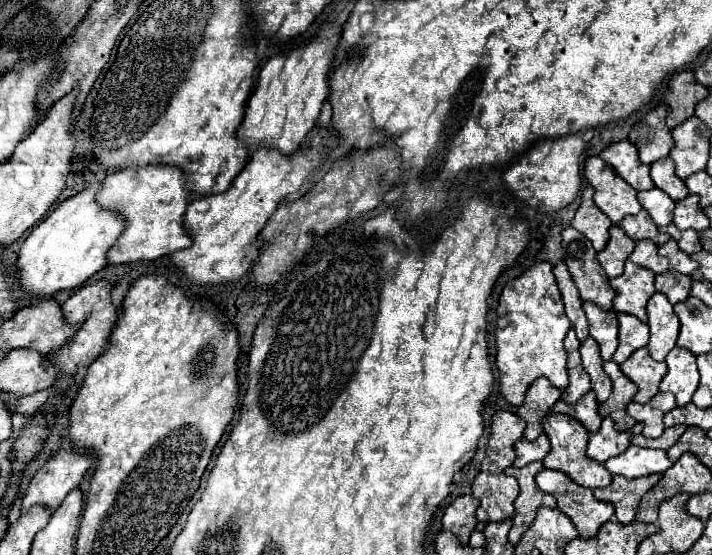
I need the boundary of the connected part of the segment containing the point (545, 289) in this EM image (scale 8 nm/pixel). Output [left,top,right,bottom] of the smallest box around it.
[495,262,571,406]

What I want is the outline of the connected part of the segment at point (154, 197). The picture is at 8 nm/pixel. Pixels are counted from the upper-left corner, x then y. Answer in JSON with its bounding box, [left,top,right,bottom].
[95,166,191,264]

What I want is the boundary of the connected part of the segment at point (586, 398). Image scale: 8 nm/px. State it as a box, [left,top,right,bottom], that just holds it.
[569,392,601,434]

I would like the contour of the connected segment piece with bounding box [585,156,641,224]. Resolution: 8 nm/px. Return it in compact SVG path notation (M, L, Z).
M591 156L585 162L585 178L595 188L595 204L609 216L613 224L619 224L629 214L639 214L641 204L637 190L629 186L607 162L599 156Z

